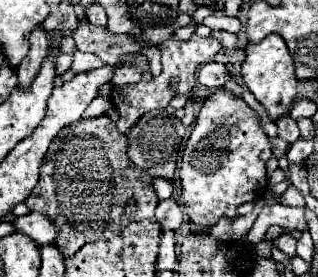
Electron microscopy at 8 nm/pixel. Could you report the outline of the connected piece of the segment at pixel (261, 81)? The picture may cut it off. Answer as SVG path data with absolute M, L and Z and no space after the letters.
M270 34L264 40L260 40L260 44L246 44L246 58L242 62L242 80L248 86L248 90L254 94L254 98L266 108L270 120L288 114L292 100L296 96L298 80L284 38L280 38L278 34Z

